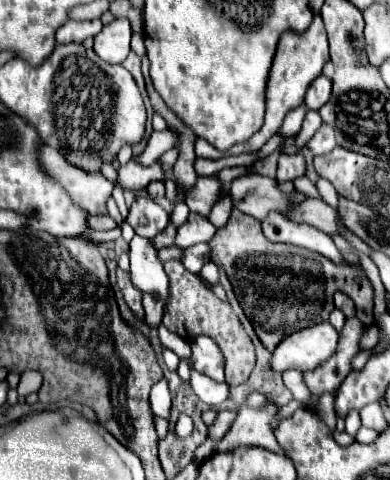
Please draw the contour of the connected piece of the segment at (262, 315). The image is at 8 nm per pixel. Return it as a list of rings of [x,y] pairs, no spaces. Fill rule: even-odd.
[[[237,208],[231,210],[229,222],[215,232],[209,246],[213,262],[227,272],[241,308],[251,320],[263,346],[271,352],[281,338],[325,322],[333,310],[335,290],[369,292],[369,318],[373,318],[373,286],[363,274],[357,274],[347,266],[335,266],[311,250],[269,242],[261,232],[261,222],[253,216],[241,214]],[[301,274],[307,276],[307,284],[297,290],[297,276]]]

